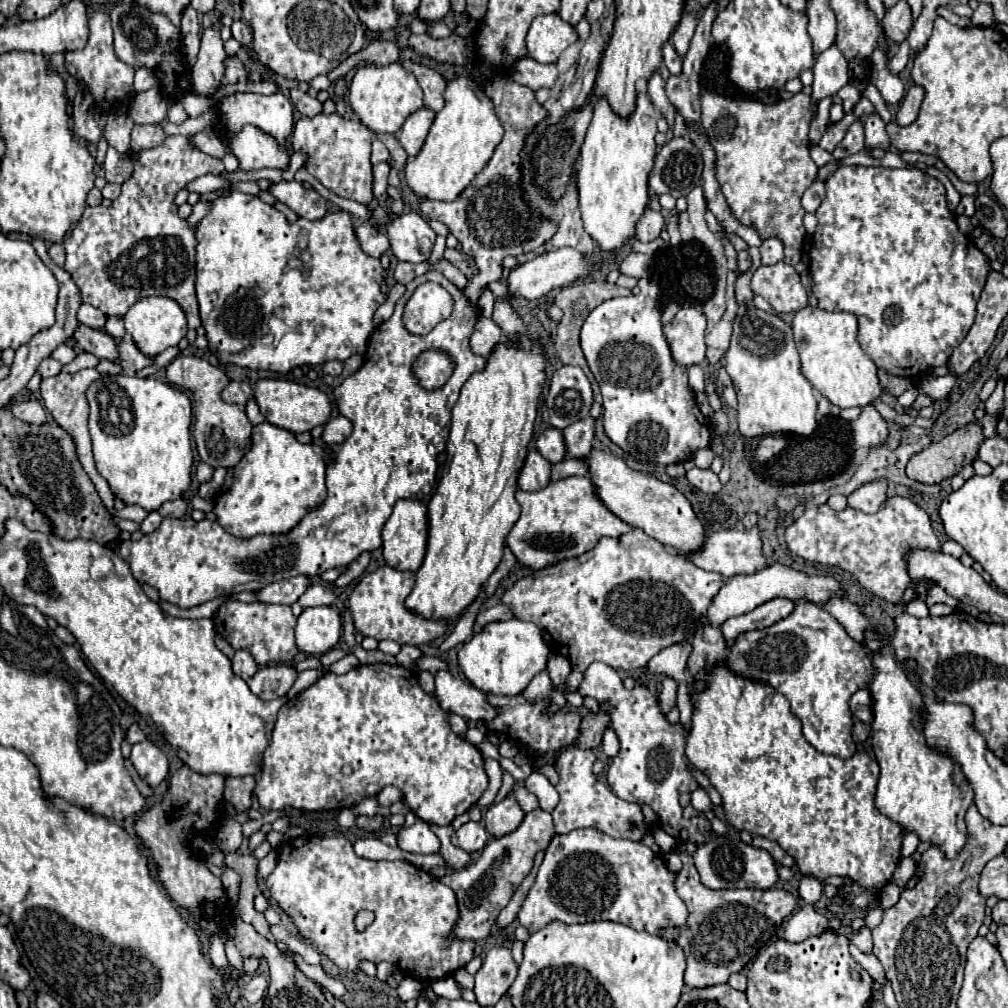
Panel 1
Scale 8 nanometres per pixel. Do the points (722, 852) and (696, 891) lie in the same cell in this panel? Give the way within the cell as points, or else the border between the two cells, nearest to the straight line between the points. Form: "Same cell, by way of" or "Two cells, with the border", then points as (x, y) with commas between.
Two cells, with the border (692, 855), (695, 867), (700, 875), (700, 880), (709, 889), (751, 888), (765, 890), (775, 887)

